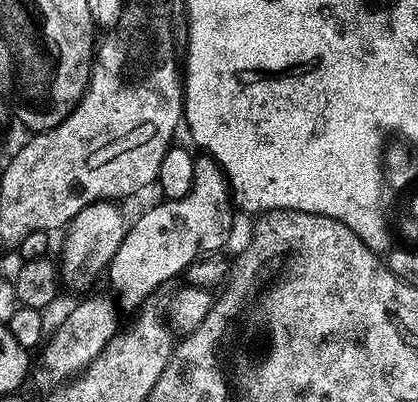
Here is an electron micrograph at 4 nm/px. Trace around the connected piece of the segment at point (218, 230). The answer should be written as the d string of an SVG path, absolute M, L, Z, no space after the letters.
M209 154L195 159L192 190L188 190L184 198L163 199L161 203L148 209L135 224L127 227L126 237L110 259L108 277L118 287L117 295L123 305L145 305L149 301L146 299L161 284L168 283L173 276L179 277L196 257L222 252L234 228L235 205L230 186L226 183L222 167Z

